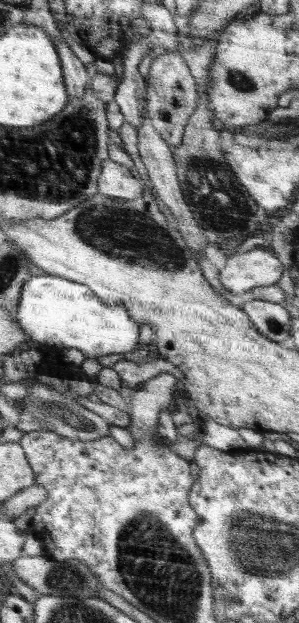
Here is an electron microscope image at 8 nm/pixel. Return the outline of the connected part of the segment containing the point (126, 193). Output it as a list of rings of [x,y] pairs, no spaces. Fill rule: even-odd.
[[[107,159],[98,178],[98,192],[115,198],[135,199],[143,196],[144,185],[131,175],[127,166]]]

